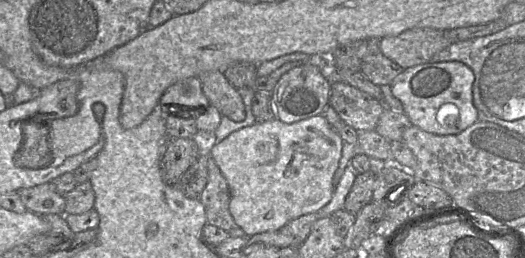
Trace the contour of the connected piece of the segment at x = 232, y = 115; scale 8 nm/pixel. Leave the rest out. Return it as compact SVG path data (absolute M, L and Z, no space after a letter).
M219 71L205 72L198 78L209 103L215 106L223 116L235 122L245 119L246 112L242 97L223 73Z

